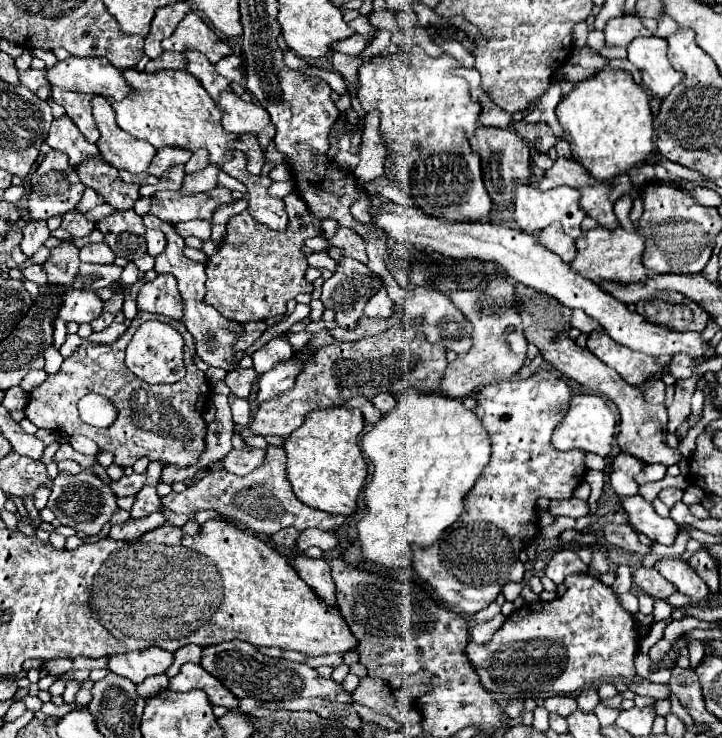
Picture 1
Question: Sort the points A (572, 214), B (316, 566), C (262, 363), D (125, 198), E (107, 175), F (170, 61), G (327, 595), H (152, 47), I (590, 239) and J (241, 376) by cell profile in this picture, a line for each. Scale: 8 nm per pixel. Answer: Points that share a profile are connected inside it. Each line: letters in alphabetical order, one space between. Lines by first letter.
A
B G
C
D E
F
H
I
J

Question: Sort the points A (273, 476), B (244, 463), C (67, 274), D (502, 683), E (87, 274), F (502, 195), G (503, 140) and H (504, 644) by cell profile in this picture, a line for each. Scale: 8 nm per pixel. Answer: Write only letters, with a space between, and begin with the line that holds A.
A
B
C
D H
E
F G

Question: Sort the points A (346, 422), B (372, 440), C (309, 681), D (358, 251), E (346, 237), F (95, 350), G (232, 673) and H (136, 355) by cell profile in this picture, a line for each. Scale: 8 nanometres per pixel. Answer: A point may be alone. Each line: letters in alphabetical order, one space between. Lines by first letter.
A
B
C G
D E
F
H

